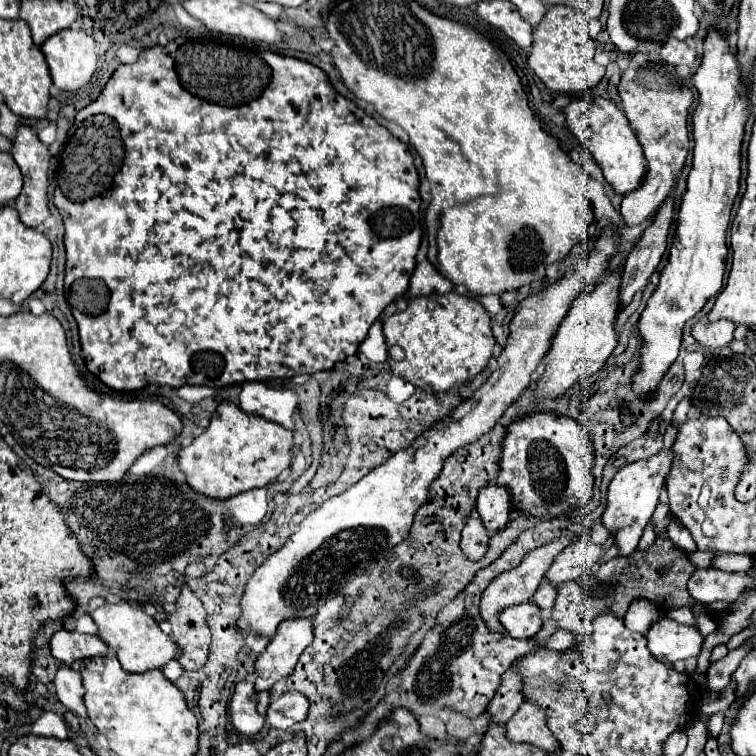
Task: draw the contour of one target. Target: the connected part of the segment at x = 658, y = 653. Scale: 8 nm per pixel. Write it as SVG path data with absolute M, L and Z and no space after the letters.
M671 618L653 622L645 638L649 652L659 662L677 662L697 656L703 646L703 636L695 626L683 626Z

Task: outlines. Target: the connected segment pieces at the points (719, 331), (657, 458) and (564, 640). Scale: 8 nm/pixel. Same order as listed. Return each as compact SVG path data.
M697 322L693 328L691 328L691 334L693 338L709 348L709 350L717 350L717 348L723 348L727 346L731 340L733 340L733 322L713 322L713 324L707 324L707 322Z
M661 450L659 454L655 454L647 460L637 460L633 464L627 464L613 476L613 480L607 488L607 508L601 516L601 524L613 534L613 542L621 556L631 556L637 550L643 528L647 526L647 522L657 506L661 486L667 478L667 472L671 466L671 456L673 456L671 450Z
M557 630L553 636L549 636L545 640L545 646L551 648L551 650L557 650L557 652L565 652L573 646L575 642L575 636L571 632L563 632L563 630Z

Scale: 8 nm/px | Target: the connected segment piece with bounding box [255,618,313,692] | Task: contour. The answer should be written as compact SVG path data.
M309 618L285 620L277 626L277 634L255 662L255 690L269 690L275 682L289 676L299 654L311 644L313 626Z

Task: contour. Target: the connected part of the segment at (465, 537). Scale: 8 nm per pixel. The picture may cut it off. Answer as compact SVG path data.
M473 510L465 518L465 526L461 532L461 548L467 554L467 558L479 560L479 558L483 558L483 554L487 550L487 542L489 542L489 534L485 530L485 524L481 522L477 510Z

